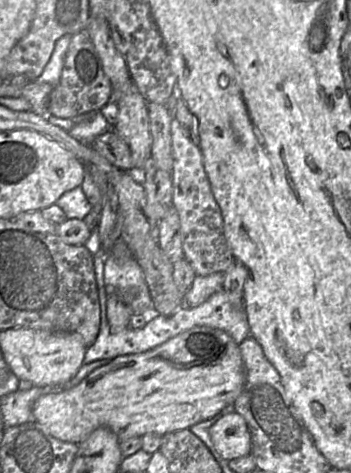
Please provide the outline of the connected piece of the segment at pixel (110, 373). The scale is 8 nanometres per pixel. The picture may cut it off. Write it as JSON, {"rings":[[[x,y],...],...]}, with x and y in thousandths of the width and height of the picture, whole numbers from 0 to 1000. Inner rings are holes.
{"rings":[[[558,689],[422,742],[336,753],[248,793],[214,818],[168,831],[114,837],[97,852],[100,890],[140,915],[185,934],[228,939],[276,905],[305,903],[345,930],[407,924],[419,915],[456,922],[598,886],[661,858],[698,808],[698,778],[681,729],[627,696]]]}

